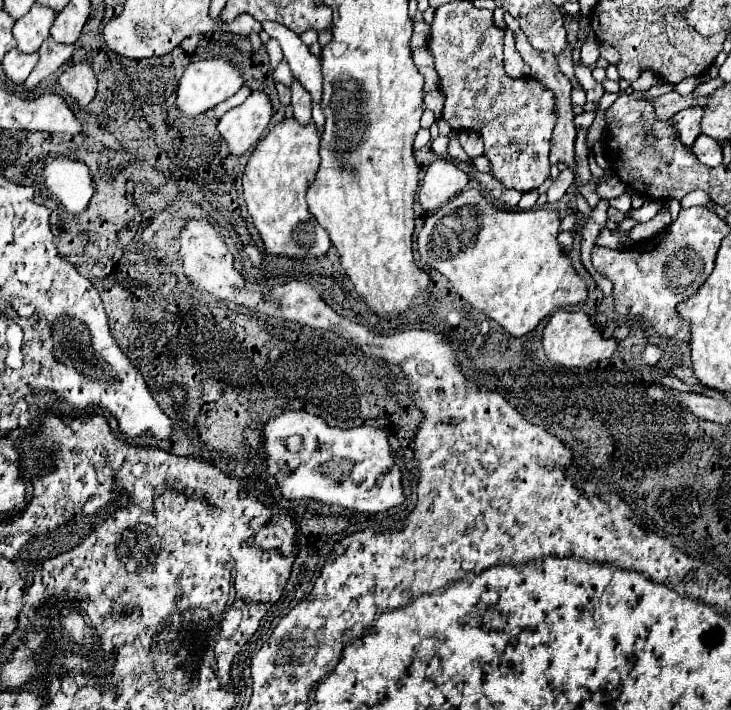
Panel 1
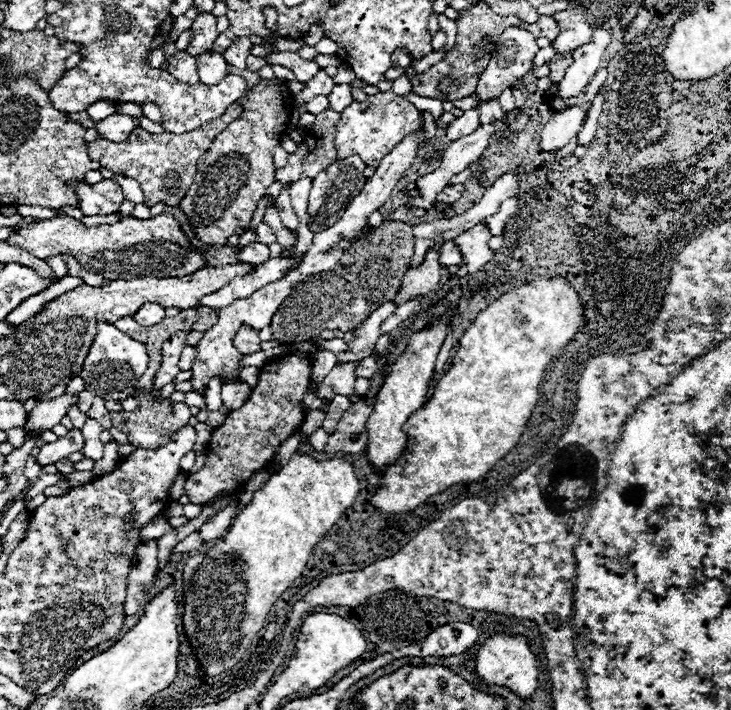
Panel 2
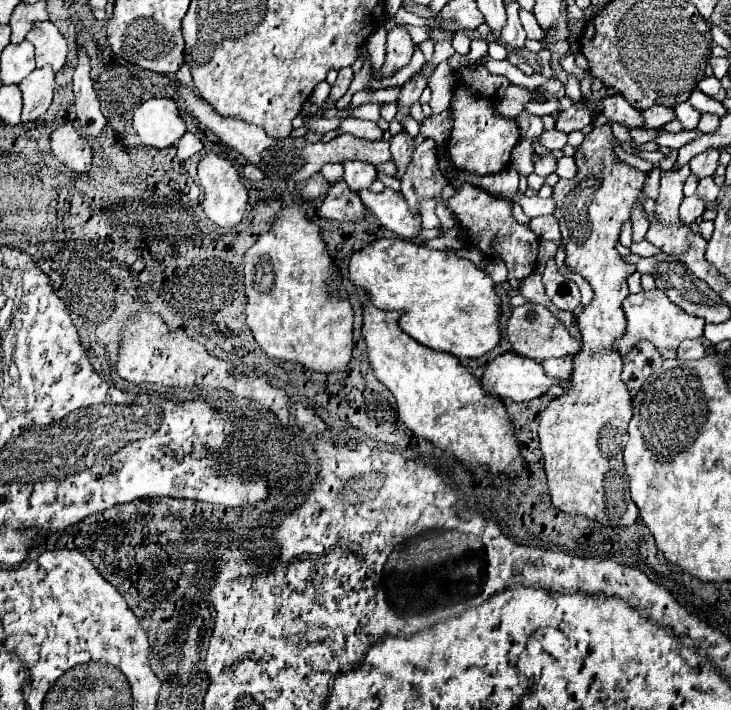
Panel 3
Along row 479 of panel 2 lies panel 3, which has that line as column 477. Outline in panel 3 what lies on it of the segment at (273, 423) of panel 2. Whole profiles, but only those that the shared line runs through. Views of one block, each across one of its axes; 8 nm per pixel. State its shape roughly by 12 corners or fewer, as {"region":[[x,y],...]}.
{"region":[[464,184],[448,202],[468,244],[508,280],[534,272],[538,236],[512,202]]}

